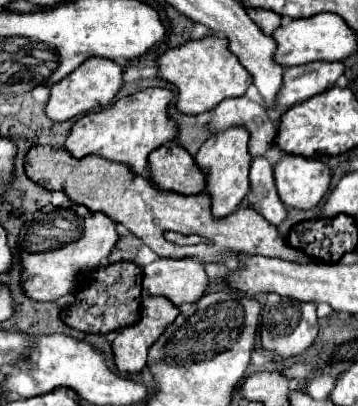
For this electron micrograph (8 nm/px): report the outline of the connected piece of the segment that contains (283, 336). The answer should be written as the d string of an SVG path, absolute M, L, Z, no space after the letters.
M276 293L266 295L266 303L262 307L262 321L260 321L260 343L264 349L274 351L282 357L294 357L304 353L318 335L318 317L314 303L294 301L290 297L280 297Z

